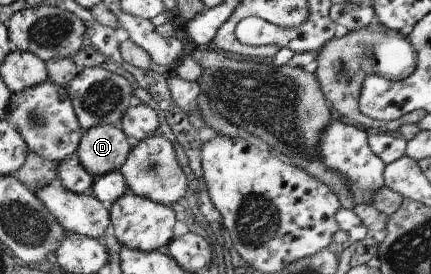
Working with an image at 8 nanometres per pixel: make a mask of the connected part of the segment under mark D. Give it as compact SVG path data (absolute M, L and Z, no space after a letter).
M97 124L82 131L75 154L87 172L100 176L119 169L133 143L119 125Z

